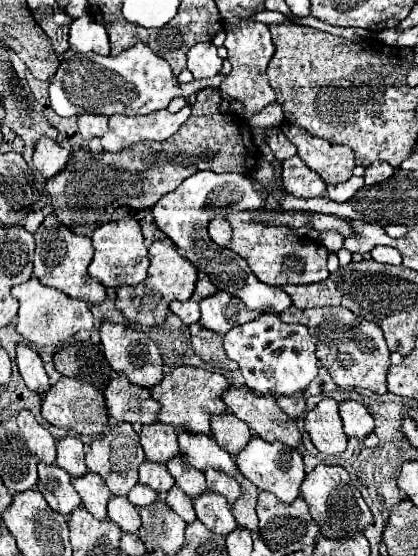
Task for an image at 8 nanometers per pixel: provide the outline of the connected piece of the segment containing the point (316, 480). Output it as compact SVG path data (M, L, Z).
M315 466L301 484L301 496L305 498L311 518L321 524L321 534L325 538L349 538L363 532L371 522L373 514L365 504L361 492L351 484L351 478L345 468L341 466Z

